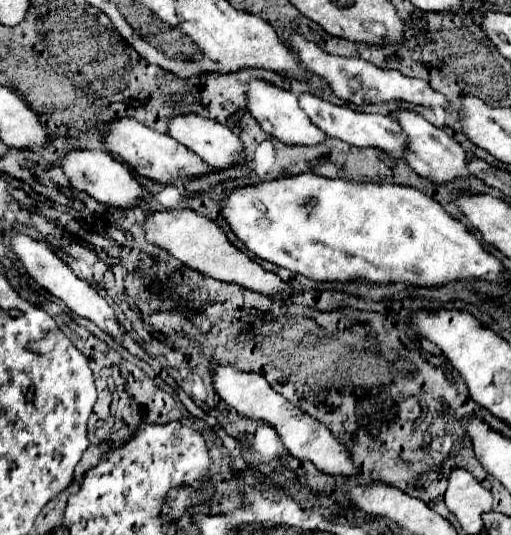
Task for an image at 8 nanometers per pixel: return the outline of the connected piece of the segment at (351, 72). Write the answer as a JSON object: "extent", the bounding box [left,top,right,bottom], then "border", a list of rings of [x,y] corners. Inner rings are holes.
{"extent":[287,31,447,107],"border":[[[293,31],[287,35],[287,45],[297,53],[299,61],[303,63],[303,67],[307,67],[309,71],[313,71],[315,75],[323,77],[331,89],[335,91],[337,97],[341,97],[343,101],[361,105],[361,103],[381,103],[381,101],[391,101],[391,99],[399,99],[399,101],[407,101],[407,103],[419,103],[425,107],[433,107],[433,105],[445,105],[447,99],[433,91],[423,79],[413,79],[413,77],[405,77],[401,71],[395,69],[381,69],[365,59],[357,59],[357,57],[341,57],[341,55],[331,55],[327,51],[323,51],[317,43],[307,41],[299,31]]]}

